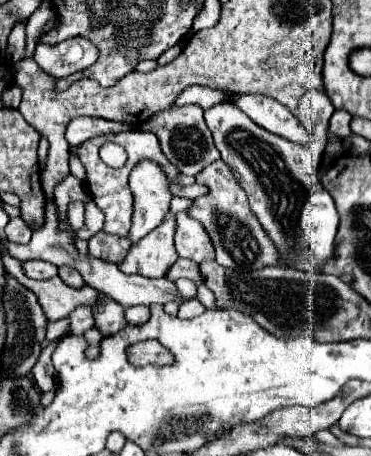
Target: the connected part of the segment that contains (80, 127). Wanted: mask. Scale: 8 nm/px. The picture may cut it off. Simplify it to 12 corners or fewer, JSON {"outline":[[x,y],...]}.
{"outline":[[77,117],[67,125],[69,145],[129,129],[107,119]]}

